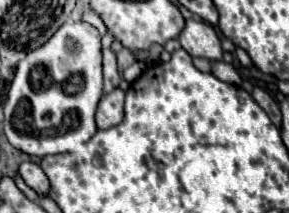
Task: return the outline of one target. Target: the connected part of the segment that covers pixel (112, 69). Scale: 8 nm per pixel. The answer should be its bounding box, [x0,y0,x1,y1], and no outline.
[103,48,121,92]

